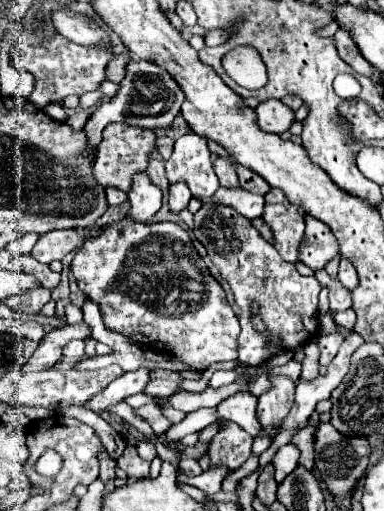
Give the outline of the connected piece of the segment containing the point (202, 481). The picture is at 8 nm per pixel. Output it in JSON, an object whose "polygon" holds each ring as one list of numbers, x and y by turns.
{"polygon":[[219,466,219,468,209,468,207,472,203,472,201,476,189,478,189,476,181,476,179,482,187,482,191,486,197,486,199,490,207,492,207,494,217,494,221,490,221,482,227,476,227,468]]}

